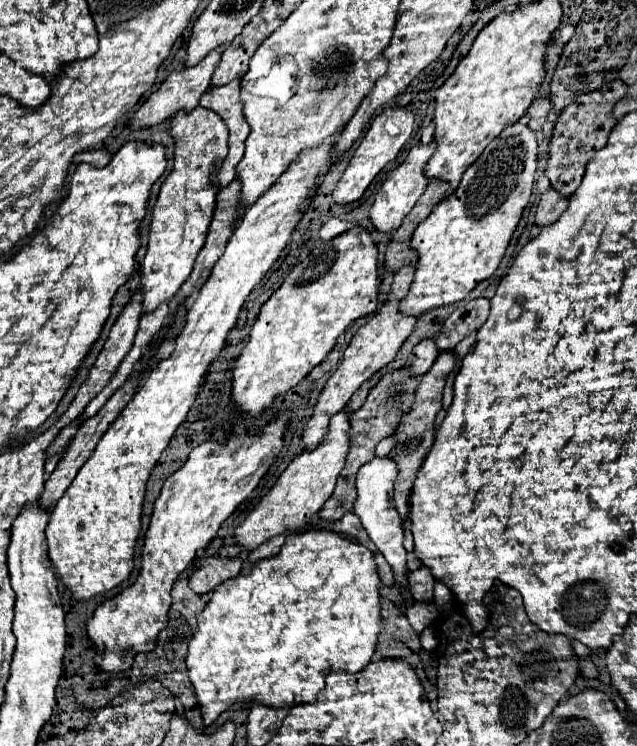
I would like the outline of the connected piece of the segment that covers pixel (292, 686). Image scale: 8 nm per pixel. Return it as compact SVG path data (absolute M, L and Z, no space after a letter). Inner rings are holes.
M326 529L288 535L280 553L254 563L248 575L238 575L218 585L198 615L198 627L186 655L188 675L204 725L210 727L232 703L252 701L274 709L312 703L324 689L328 673L362 671L374 655L382 625L380 587L382 581L376 573L374 555L364 545Z

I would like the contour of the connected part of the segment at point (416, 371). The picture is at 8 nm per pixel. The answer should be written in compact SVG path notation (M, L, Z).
M424 339L424 341L420 341L420 343L414 347L414 351L412 351L412 361L410 361L410 367L408 367L410 373L412 373L414 377L424 375L424 373L434 365L436 357L438 357L438 349L436 349L436 345L434 345L434 339Z

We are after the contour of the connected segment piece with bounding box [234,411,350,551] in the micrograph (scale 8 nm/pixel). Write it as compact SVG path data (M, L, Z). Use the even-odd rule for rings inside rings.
M346 411L336 413L330 419L328 433L318 443L318 447L308 453L304 451L296 459L292 459L286 471L278 477L276 485L254 507L254 511L244 519L244 523L236 527L234 537L236 537L236 545L240 545L242 551L254 551L258 545L266 543L274 535L302 529L302 525L306 525L312 519L312 515L320 511L324 501L332 495L336 479L344 467L344 461L350 449L348 429L350 429L350 415Z

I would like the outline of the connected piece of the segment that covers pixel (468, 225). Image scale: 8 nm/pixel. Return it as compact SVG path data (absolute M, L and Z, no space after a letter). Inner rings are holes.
M514 123L506 127L504 133L484 149L480 159L468 167L454 195L438 203L430 213L430 217L416 227L412 237L412 249L416 249L418 253L418 263L416 263L414 281L410 285L410 293L398 303L400 313L420 317L422 313L434 307L444 307L462 301L480 281L488 279L496 271L510 243L510 237L522 217L522 211L530 199L534 173L536 173L536 159L538 159L536 153L538 153L538 141L528 125Z

